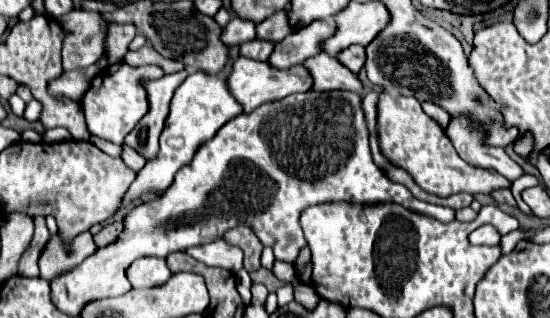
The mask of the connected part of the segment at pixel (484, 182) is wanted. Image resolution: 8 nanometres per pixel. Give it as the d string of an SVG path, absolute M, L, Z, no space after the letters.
M383 92L379 96L377 112L379 112L377 130L379 130L379 142L381 142L383 154L399 168L405 168L425 192L445 198L445 196L451 196L457 192L491 194L497 188L511 186L511 182L507 178L503 178L501 174L471 166L465 160L461 160L461 156L453 148L451 140L445 136L445 130L421 110L421 102L417 98L391 96L391 94Z

